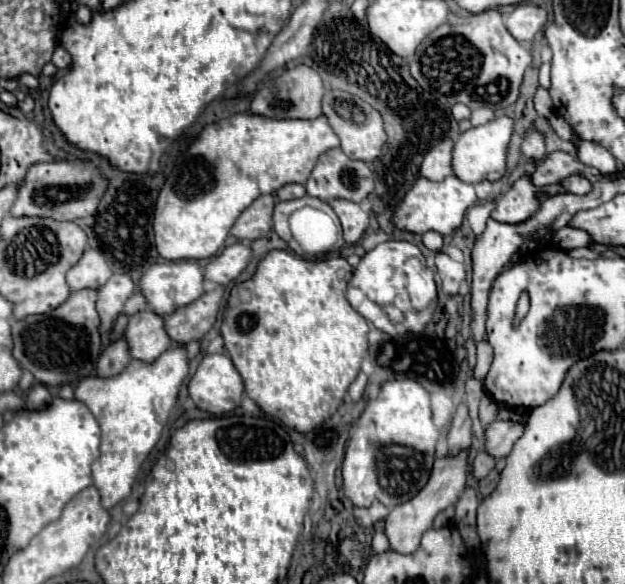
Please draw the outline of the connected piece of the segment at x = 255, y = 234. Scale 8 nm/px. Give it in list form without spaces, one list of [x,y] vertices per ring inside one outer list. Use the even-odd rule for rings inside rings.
[[[261,195],[259,199],[255,199],[255,203],[251,203],[251,207],[247,207],[239,215],[235,225],[231,227],[231,235],[243,241],[253,241],[267,235],[271,229],[273,207],[275,207],[273,195]]]

